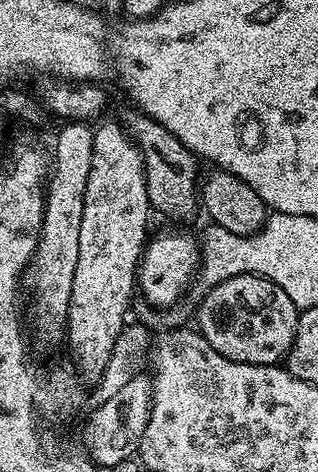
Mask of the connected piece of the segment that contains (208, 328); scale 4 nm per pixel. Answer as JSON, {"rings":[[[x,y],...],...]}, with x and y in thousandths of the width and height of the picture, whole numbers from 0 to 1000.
{"rings":[[[761,581],[682,600],[642,623],[619,699],[695,754],[799,775],[858,775],[899,761],[934,712],[947,657],[858,593]]]}

